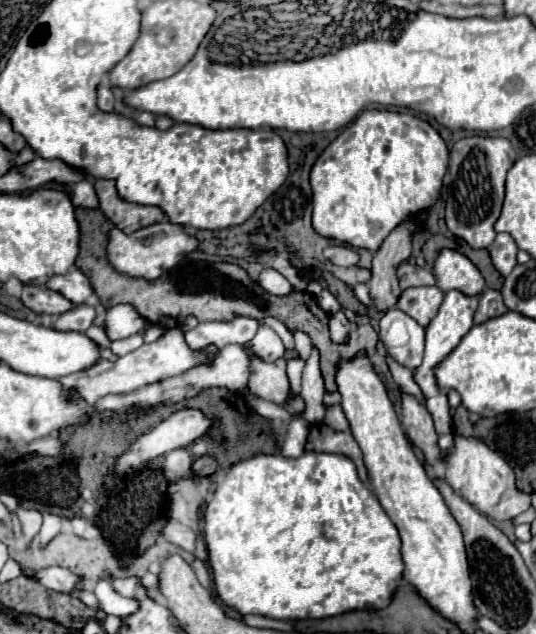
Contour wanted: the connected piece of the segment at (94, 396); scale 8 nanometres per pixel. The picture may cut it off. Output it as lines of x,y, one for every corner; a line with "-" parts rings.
170,329
164,337
156,339
154,343
146,343
142,347
138,347
132,353
126,353
122,357
118,357
116,361
108,361
108,359
98,359
98,363
94,363
94,367
88,367
86,371
78,371
74,375
66,375
60,379
60,383
70,389
74,387
78,391
78,397
86,399
88,403
96,403
98,399
102,399
108,393
120,395
120,393
130,393
136,391
148,383
166,379
166,377
174,377
174,375
182,375
184,371
198,367
198,365
206,365
212,363
218,357
218,347
214,345
206,345
204,349
190,349
184,341
184,333
182,329

